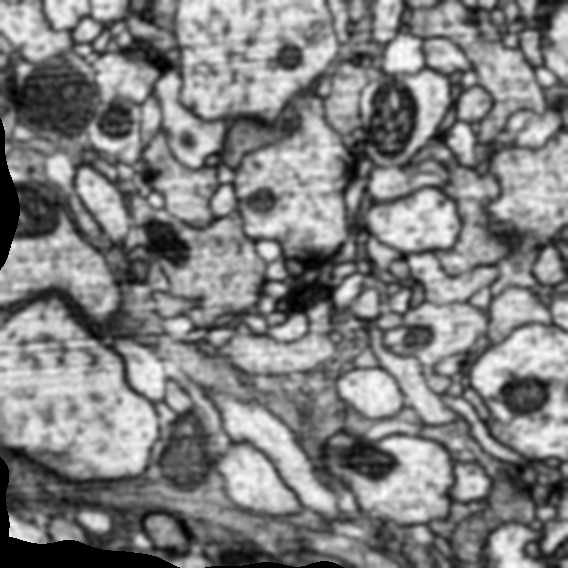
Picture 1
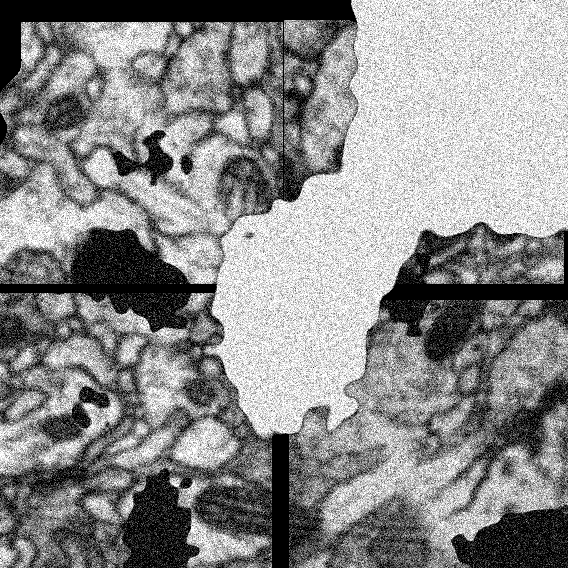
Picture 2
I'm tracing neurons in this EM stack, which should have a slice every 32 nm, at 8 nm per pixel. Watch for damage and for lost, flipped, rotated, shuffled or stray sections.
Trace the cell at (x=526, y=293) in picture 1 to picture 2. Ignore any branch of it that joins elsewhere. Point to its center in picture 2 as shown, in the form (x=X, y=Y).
(x=81, y=352)

